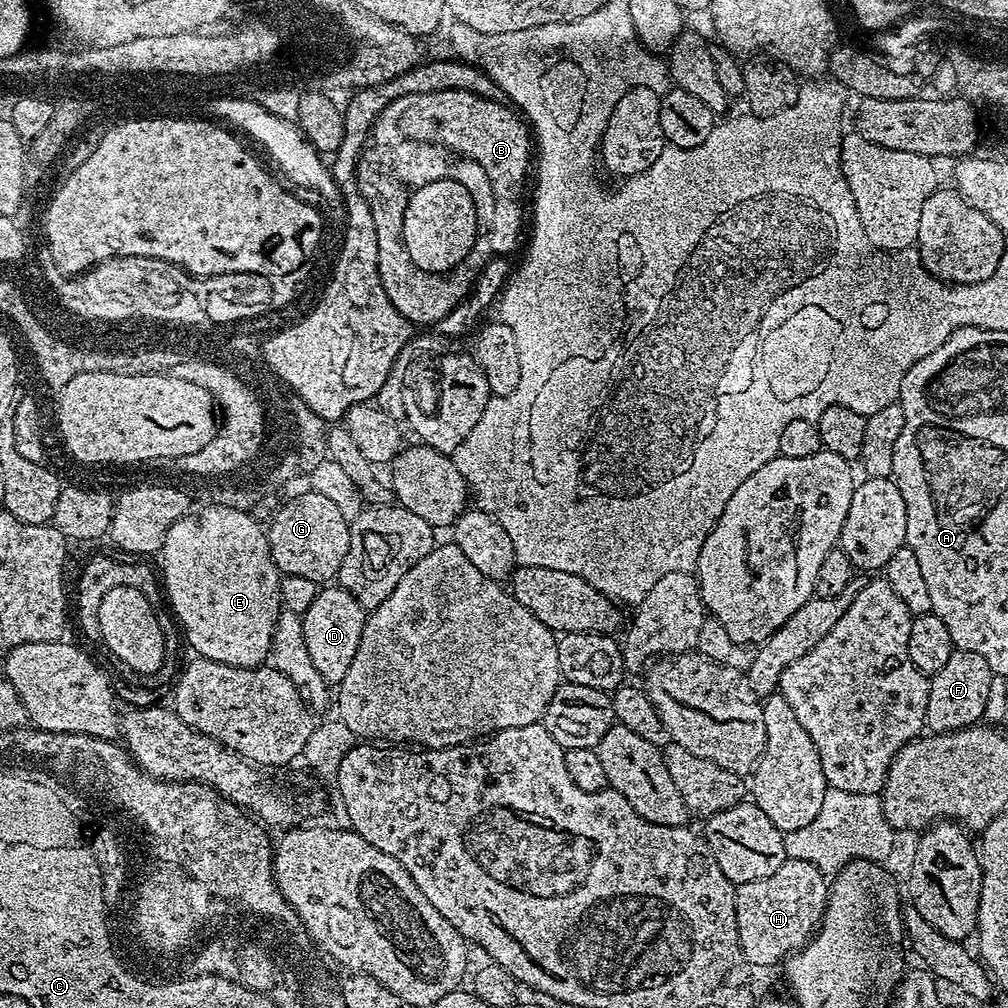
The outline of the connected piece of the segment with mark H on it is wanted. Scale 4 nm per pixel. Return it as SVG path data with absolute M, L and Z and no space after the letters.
M785 859L774 874L766 878L758 878L754 882L739 885L736 890L736 921L738 922L738 938L742 946L742 954L746 954L749 965L753 969L768 968L771 964L779 965L793 952L804 947L817 931L820 918L824 914L824 903L828 900L829 881L825 873L820 872L810 862Z

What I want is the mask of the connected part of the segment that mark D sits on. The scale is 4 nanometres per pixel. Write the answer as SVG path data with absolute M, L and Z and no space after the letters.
M324 586L317 591L314 602L310 602L310 610L304 612L302 619L306 647L315 669L327 685L339 686L346 678L346 670L350 670L350 662L354 662L354 654L358 654L366 610L345 588Z

